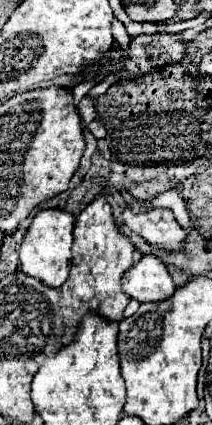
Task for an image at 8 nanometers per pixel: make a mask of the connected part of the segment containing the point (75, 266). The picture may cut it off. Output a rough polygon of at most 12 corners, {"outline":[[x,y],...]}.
{"outline":[[103,195],[77,215],[63,323],[87,311],[115,321],[133,243]]}

